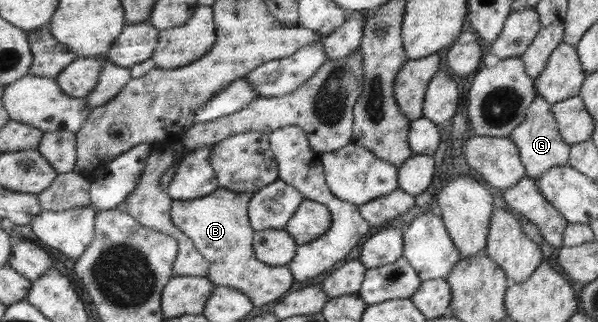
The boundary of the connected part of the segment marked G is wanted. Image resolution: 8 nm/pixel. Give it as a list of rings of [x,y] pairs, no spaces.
[[[540,94],[528,108],[527,118],[512,131],[510,138],[519,147],[527,175],[532,178],[538,179],[552,167],[568,164],[571,158],[571,145],[564,141],[563,135],[560,133],[553,105]]]

